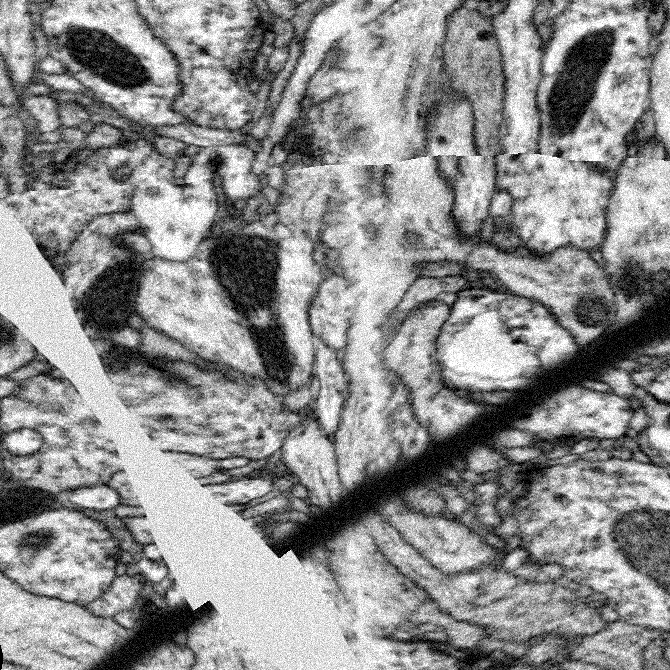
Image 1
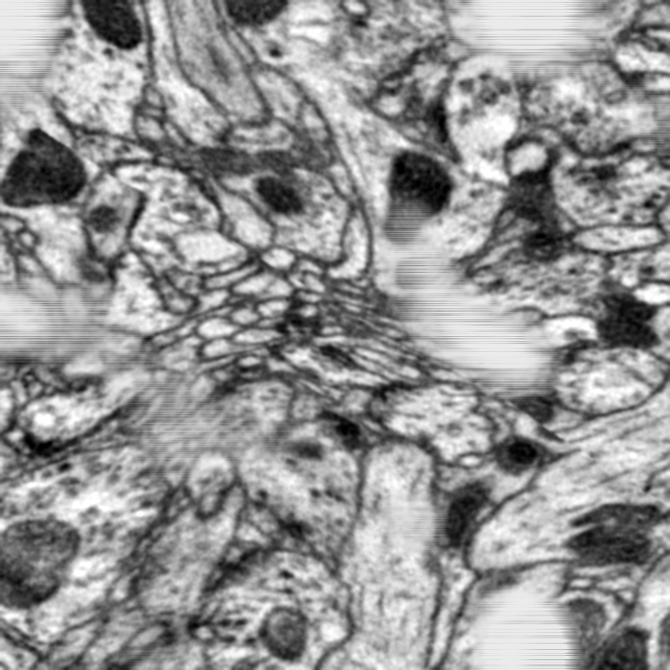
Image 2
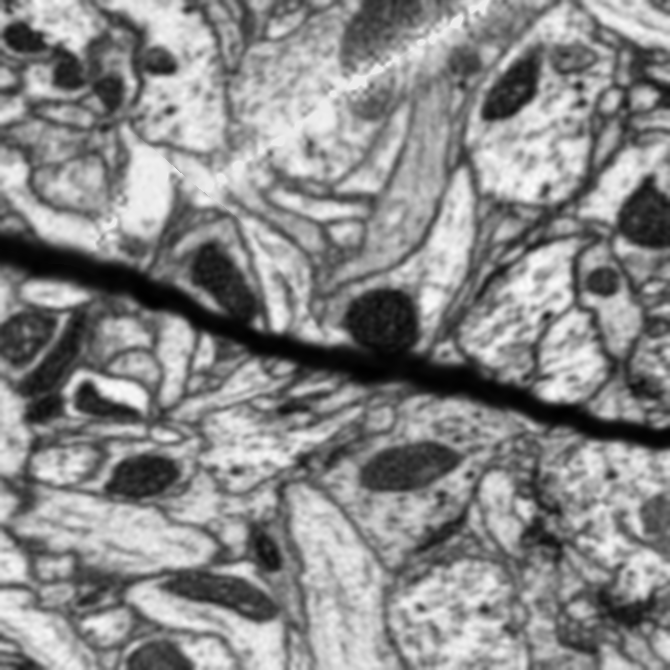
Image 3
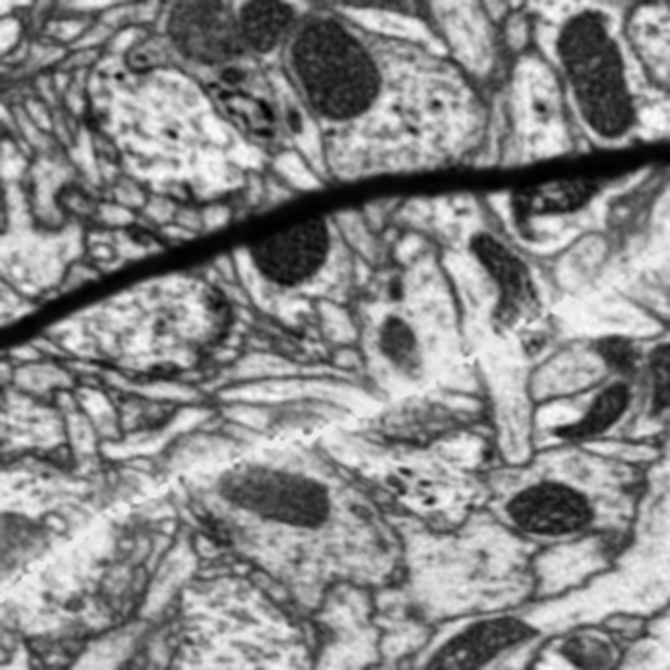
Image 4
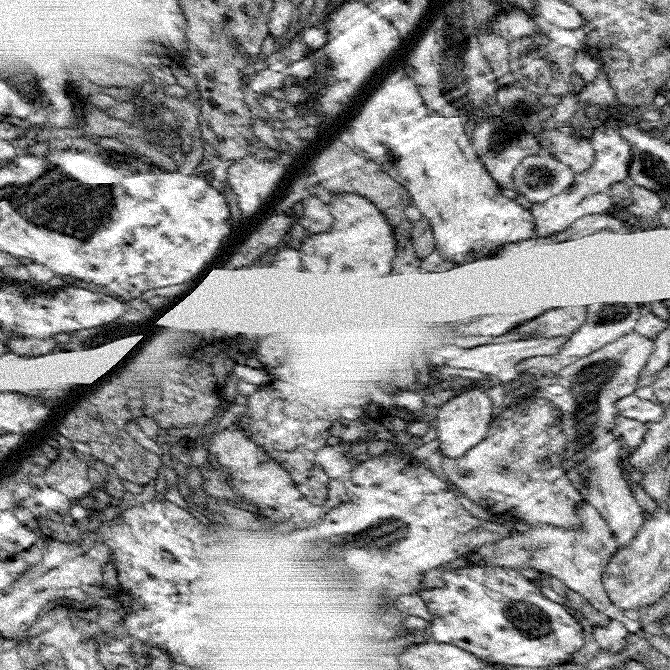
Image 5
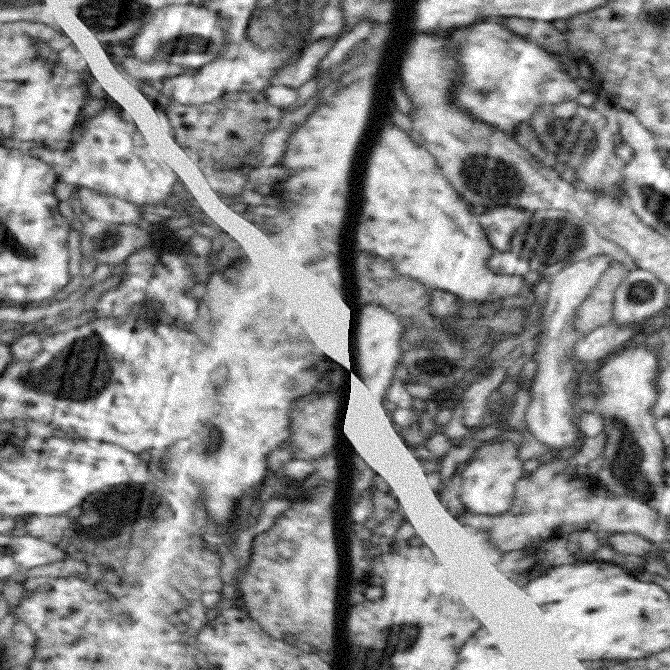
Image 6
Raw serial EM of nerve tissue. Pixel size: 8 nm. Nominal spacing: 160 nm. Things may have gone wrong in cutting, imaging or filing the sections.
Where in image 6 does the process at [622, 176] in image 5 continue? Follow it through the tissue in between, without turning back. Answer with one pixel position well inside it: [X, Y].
[551, 418]

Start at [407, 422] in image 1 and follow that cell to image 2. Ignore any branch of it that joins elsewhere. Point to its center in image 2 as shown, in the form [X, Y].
[328, 365]

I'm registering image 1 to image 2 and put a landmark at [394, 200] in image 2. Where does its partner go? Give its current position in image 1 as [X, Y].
[283, 293]

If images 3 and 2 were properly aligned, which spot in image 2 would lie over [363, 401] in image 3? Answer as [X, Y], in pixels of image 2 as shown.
[325, 382]

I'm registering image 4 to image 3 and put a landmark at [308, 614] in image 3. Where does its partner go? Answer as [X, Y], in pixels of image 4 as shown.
[386, 666]

